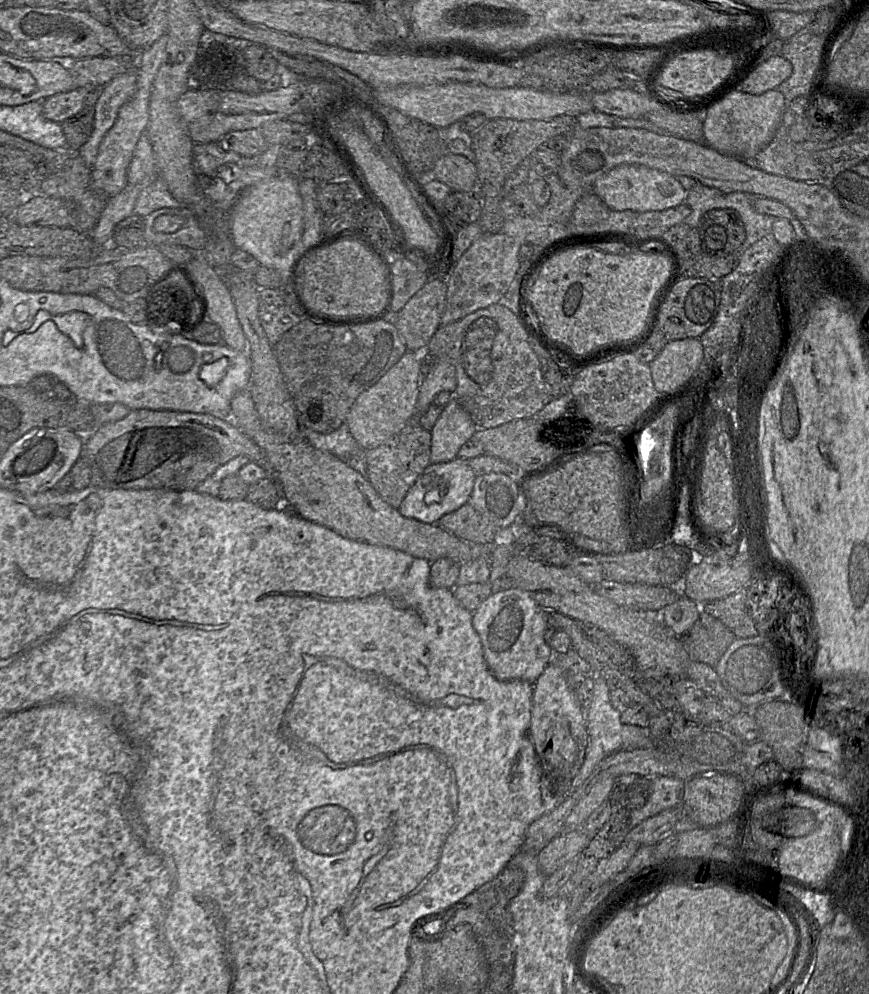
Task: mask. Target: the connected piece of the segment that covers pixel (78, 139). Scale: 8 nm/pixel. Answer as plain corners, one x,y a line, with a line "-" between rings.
85,106
73,117
61,123
66,138
66,149
78,153
94,129
95,109

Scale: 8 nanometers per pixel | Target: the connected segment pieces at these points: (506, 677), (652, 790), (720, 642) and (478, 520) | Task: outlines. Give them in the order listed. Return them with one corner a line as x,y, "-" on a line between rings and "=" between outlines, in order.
520,588
491,592
472,613
472,626
480,638
486,664
499,681
523,680
534,684
550,662
553,651
545,641
545,633
550,628
548,611
=
653,776
649,784
649,795
644,806
631,811
631,827
663,810
677,808
679,795
685,780
672,776
=
703,612
691,629
680,637
691,661
714,667
735,639
734,633
719,619
=
465,503
457,510
443,515
437,524
462,540
478,544
493,542
498,530
470,503

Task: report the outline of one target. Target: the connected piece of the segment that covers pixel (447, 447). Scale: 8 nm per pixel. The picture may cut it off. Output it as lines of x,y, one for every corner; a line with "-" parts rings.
454,398
445,407
431,430
431,463
455,459
463,444
478,427
470,414

